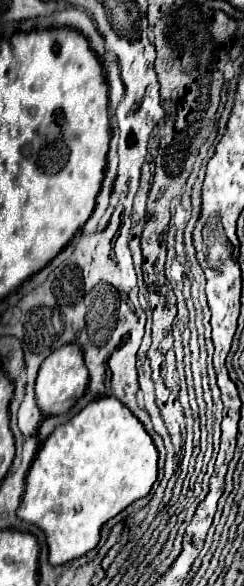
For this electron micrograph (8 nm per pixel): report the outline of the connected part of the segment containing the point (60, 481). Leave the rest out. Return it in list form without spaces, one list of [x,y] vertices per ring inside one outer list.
[[[102,396],[98,400],[92,400],[72,420],[60,424],[46,438],[28,472],[26,492],[22,496],[18,516],[24,522],[36,524],[46,532],[50,564],[66,564],[94,550],[100,542],[102,526],[118,516],[132,502],[148,496],[152,484],[156,482],[156,464],[158,450],[144,426],[136,420],[136,416],[132,416],[132,412],[128,412],[128,408],[124,408],[124,404],[120,404],[118,398]]]

